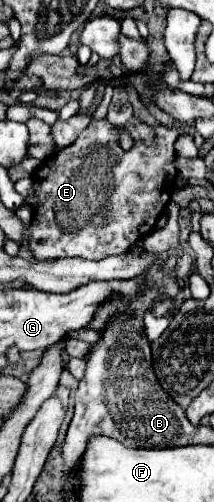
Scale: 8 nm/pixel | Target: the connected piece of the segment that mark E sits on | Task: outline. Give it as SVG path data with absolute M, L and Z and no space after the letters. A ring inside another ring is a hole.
M132 117L126 125L116 127L102 121L92 121L78 139L48 157L34 173L34 193L38 205L34 207L34 219L28 227L28 249L36 261L60 259L60 257L84 257L90 261L100 261L108 255L128 253L130 247L154 231L158 217L164 213L166 205L176 191L178 171L174 167L176 151L174 141L178 139L178 129L174 127L152 127L138 117ZM124 129L134 139L130 151L122 151L118 131Z

